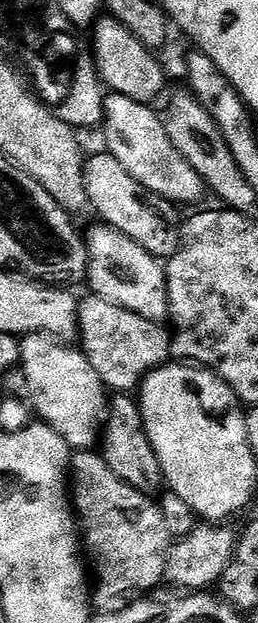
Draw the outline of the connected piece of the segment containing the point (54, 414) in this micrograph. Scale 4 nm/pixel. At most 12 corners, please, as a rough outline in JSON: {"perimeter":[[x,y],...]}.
{"perimeter":[[33,332],[19,364],[34,415],[73,450],[100,439],[109,396],[78,347]]}

